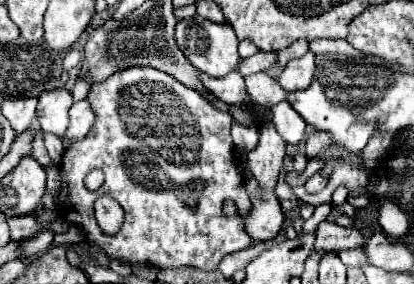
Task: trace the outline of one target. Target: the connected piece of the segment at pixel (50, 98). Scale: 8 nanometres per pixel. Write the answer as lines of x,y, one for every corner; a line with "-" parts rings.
64,87
42,93
38,97
38,109
36,109
42,131
64,137
68,131
68,125
70,125
68,111
70,111
72,103
74,103
72,95

